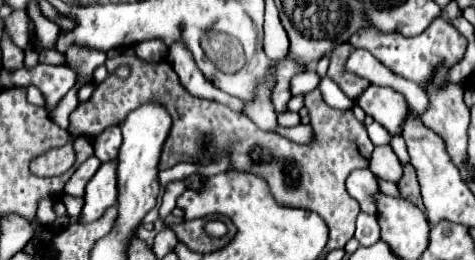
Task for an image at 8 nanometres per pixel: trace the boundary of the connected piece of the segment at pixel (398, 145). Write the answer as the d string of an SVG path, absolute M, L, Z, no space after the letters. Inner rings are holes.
M395 136L395 138L391 138L391 148L393 148L393 152L397 154L397 158L401 160L401 164L403 164L403 166L405 166L405 164L409 164L407 146L405 146L405 140L403 140L401 136Z

